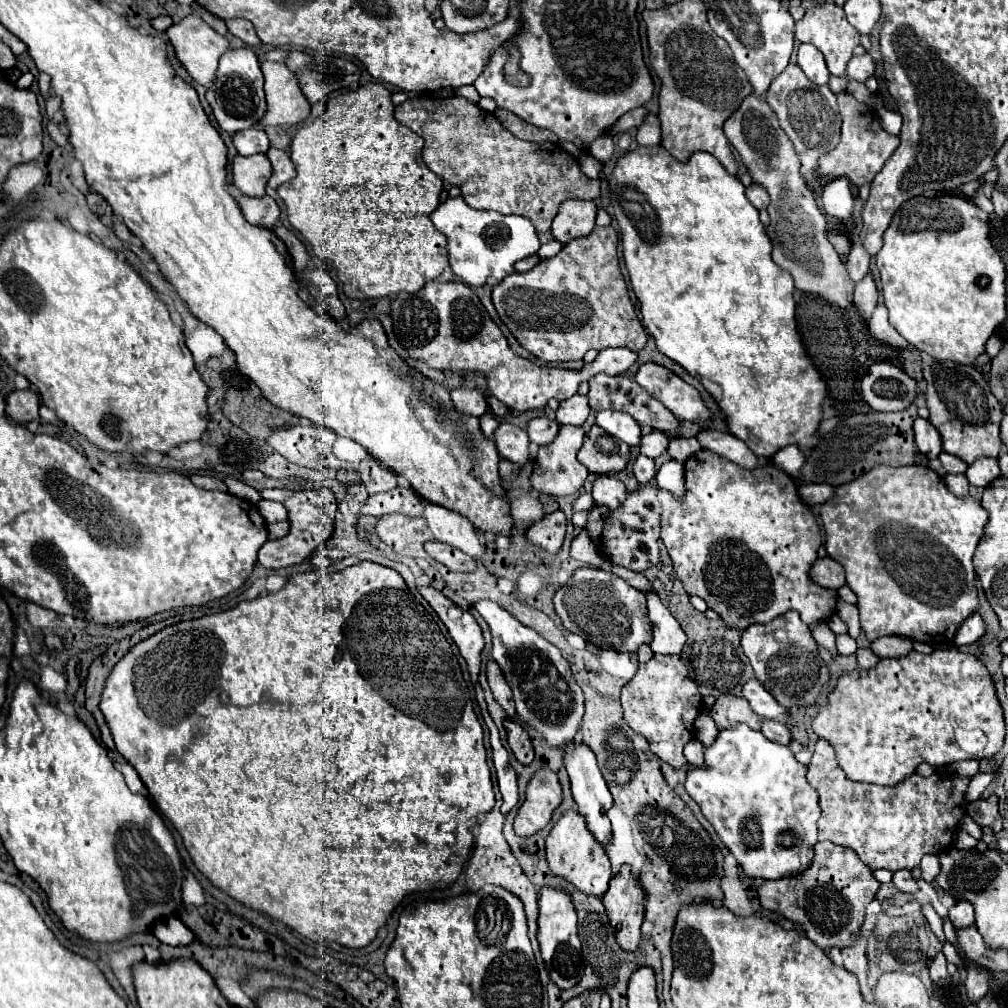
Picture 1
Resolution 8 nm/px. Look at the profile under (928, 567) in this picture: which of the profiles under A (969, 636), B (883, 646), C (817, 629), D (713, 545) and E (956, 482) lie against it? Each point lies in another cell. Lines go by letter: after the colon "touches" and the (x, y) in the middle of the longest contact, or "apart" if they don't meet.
A: touches (961, 624)
B: touches (895, 635)
C: apart
D: touches (822, 534)
E: touches (950, 489)

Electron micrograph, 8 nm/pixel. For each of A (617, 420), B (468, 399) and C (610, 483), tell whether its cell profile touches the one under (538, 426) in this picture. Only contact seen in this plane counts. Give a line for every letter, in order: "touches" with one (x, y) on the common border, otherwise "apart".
A: apart
B: apart
C: apart

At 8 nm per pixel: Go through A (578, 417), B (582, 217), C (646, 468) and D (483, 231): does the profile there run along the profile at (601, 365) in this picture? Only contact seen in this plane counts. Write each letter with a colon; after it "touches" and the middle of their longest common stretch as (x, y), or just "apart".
A: touches (568, 398)
B: apart
C: apart
D: touches (466, 283)

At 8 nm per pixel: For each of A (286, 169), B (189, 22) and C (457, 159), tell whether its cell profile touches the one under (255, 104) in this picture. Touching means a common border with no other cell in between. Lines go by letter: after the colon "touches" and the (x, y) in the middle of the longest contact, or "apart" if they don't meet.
A: apart
B: touches (216, 67)
C: apart

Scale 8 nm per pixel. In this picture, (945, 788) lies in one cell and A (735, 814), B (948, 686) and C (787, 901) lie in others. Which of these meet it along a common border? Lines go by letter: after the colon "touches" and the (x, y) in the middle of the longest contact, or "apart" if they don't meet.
A: touches (817, 799)
B: touches (855, 780)
C: touches (851, 849)

